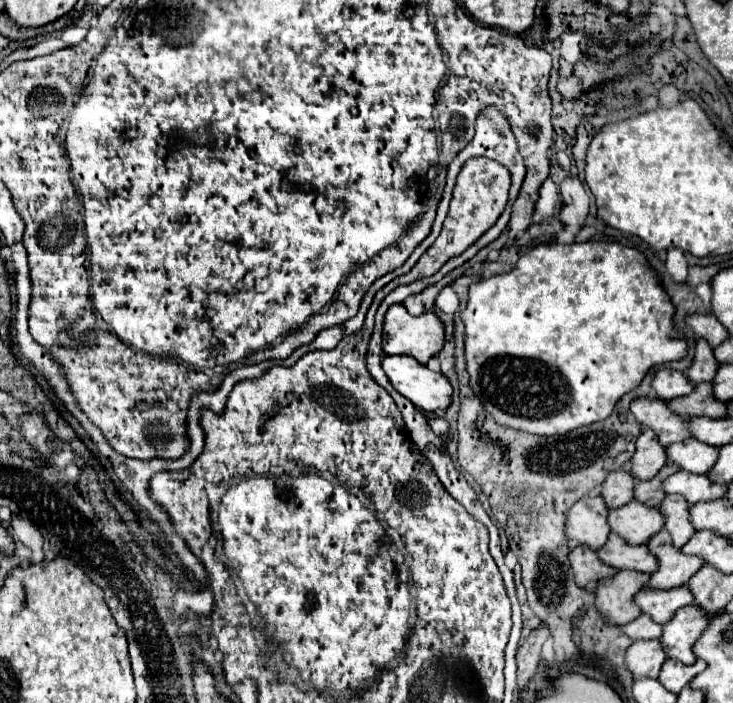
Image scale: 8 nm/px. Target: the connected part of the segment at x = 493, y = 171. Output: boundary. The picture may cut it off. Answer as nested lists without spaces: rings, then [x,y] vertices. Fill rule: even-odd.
[[[482,156],[468,160],[464,164],[464,168],[460,170],[458,178],[456,178],[450,210],[448,210],[448,216],[444,220],[440,236],[428,248],[428,252],[424,252],[424,256],[416,262],[416,266],[408,274],[392,280],[390,284],[386,284],[382,288],[382,296],[386,296],[386,292],[390,288],[396,288],[400,284],[410,284],[418,278],[432,276],[434,272],[438,272],[442,268],[442,264],[448,258],[462,254],[470,244],[474,244],[498,220],[498,216],[504,212],[504,206],[508,202],[508,190],[510,190],[510,172],[504,170],[504,166],[500,166],[500,162],[488,160],[488,158],[482,158]]]

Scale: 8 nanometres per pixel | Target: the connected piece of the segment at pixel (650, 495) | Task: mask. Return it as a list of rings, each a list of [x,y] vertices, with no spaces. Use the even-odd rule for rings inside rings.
[[[666,464],[652,480],[648,480],[648,482],[636,482],[636,486],[634,486],[634,500],[638,500],[638,502],[642,502],[642,504],[646,504],[646,506],[652,506],[652,508],[656,508],[660,502],[662,502],[662,498],[664,498],[664,492],[662,492],[662,482],[668,478],[668,476],[672,476],[674,472],[678,472],[680,468],[676,466],[676,464]]]

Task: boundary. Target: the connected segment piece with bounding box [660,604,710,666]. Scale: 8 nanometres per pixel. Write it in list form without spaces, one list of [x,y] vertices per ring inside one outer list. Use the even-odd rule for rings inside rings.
[[[694,604],[680,608],[672,616],[672,620],[668,620],[668,624],[664,624],[662,628],[660,644],[666,656],[690,666],[696,660],[692,654],[692,644],[700,638],[708,620],[710,618],[700,612],[700,608],[696,608]]]

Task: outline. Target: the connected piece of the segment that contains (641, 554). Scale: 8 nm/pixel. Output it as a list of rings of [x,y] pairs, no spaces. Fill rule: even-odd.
[[[610,534],[608,542],[598,550],[600,560],[604,564],[618,570],[636,570],[644,574],[656,572],[656,558],[648,552],[646,546],[628,546],[618,534]]]

